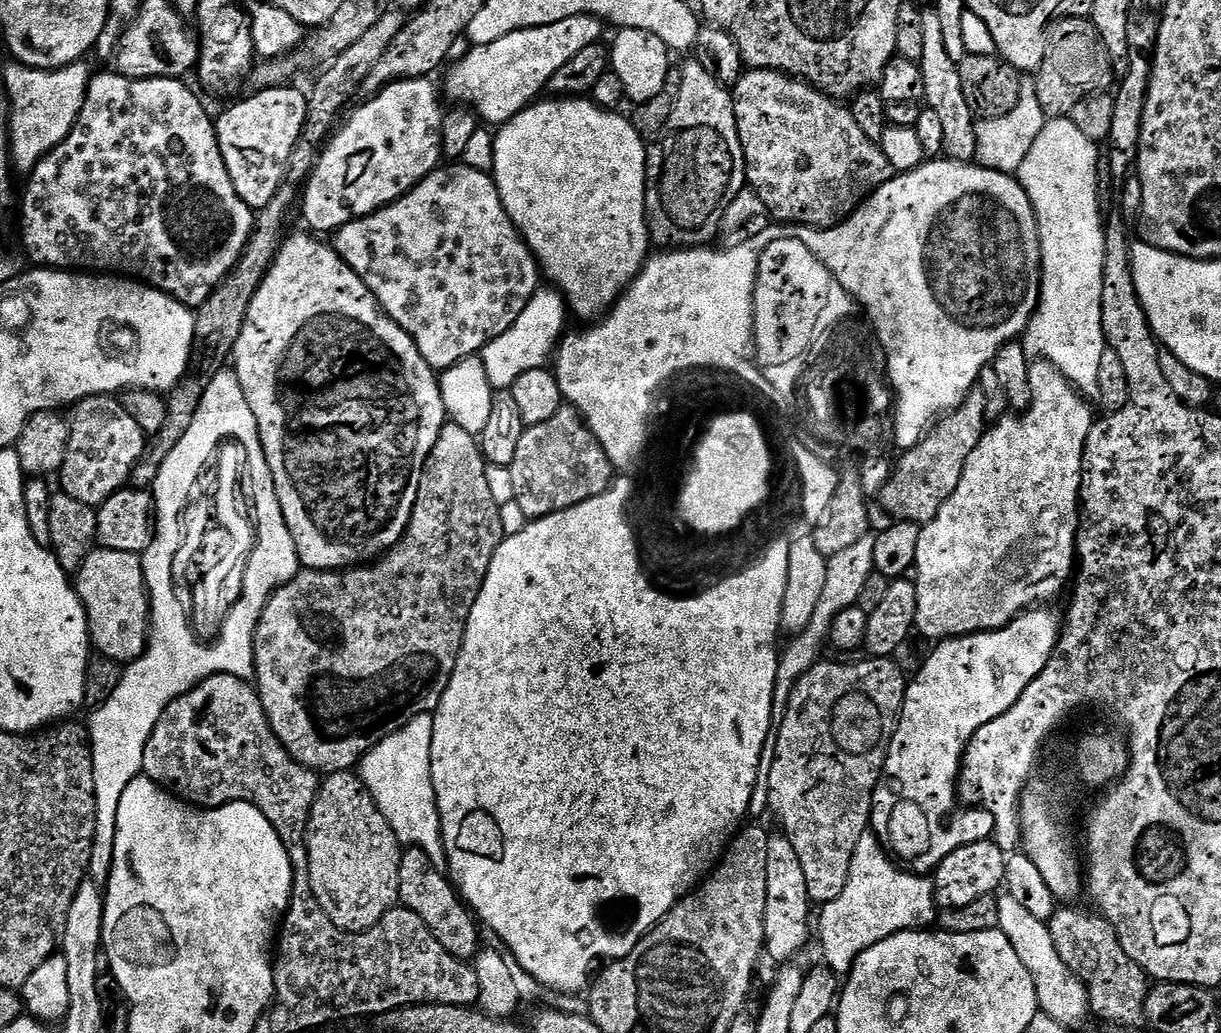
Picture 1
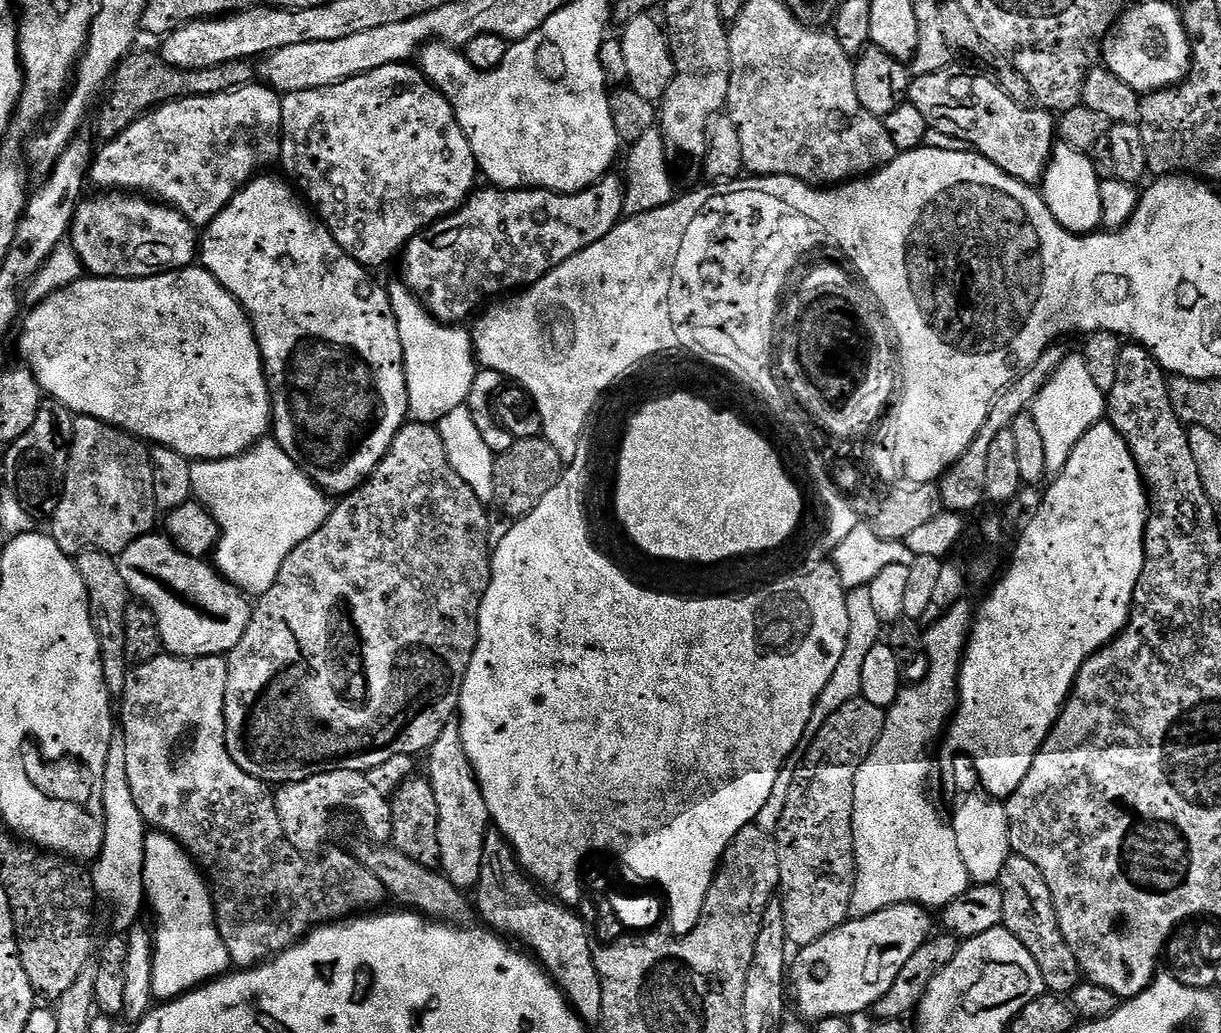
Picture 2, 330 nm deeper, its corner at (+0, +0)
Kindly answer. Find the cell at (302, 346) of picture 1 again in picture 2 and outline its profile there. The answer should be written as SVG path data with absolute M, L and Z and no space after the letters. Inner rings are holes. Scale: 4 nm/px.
M260 174L249 180L236 193L234 199L206 225L202 232L202 239L198 244L198 260L205 270L230 293L232 298L240 303L240 307L243 308L252 322L252 333L256 336L256 344L260 348L260 360L264 364L266 392L270 397L270 432L276 445L297 464L323 493L343 498L355 488L360 487L371 476L378 466L378 462L382 462L382 458L390 450L398 430L409 419L408 383L404 373L402 338L398 334L398 322L394 318L389 289L387 287L379 288L368 277L371 276L369 269L352 259L351 256L345 256L336 239L330 235L319 219L301 203L297 193L283 179L280 179L281 181L275 180L272 176L264 175Z

